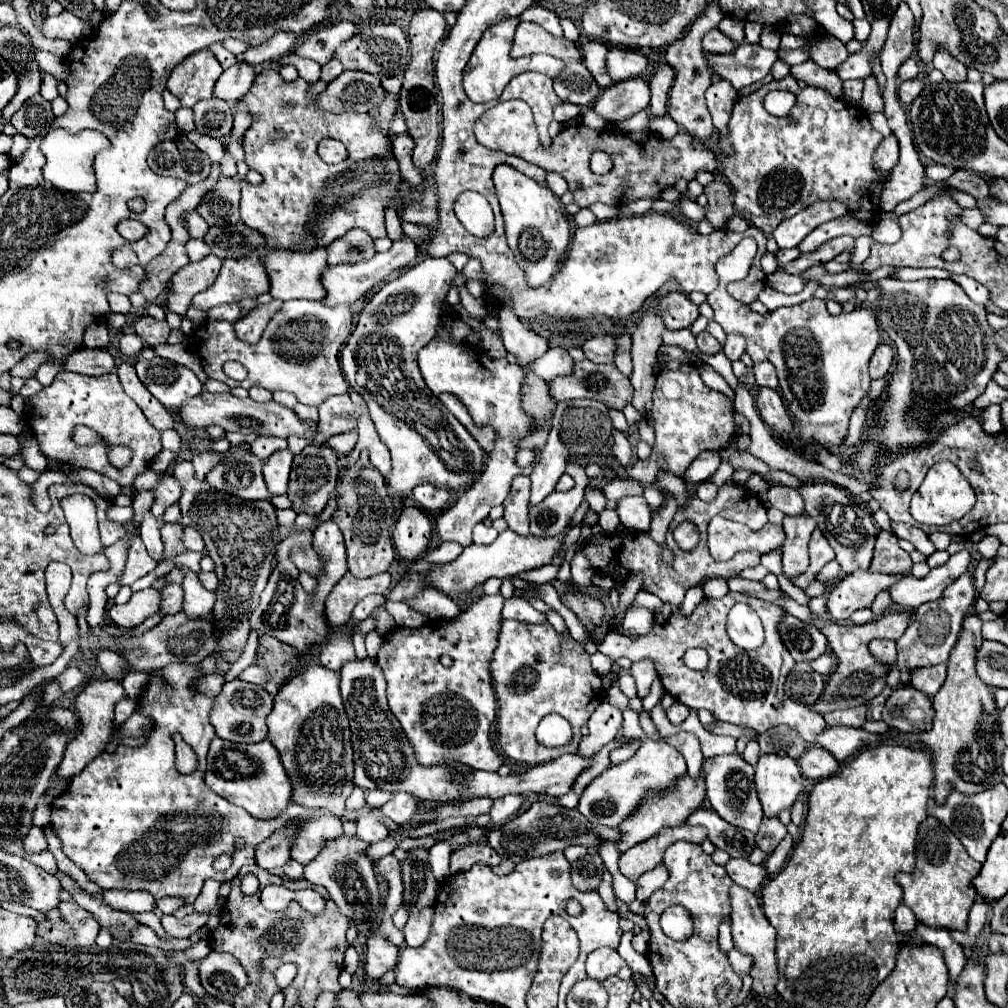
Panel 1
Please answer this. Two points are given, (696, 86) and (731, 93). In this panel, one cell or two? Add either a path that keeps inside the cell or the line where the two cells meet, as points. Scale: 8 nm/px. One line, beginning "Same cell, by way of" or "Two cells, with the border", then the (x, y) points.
Two cells, with the border (716, 78), (715, 82), (713, 82), (713, 85), (706, 91), (705, 94), (706, 105), (710, 110), (713, 119), (713, 124), (716, 130), (716, 135)

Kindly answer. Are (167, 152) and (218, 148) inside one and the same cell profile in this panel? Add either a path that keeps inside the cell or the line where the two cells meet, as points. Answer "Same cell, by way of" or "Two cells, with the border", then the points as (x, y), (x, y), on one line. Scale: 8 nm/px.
Two cells, with the border (187, 135), (187, 138), (200, 151), (208, 155), (211, 162), (215, 164)

